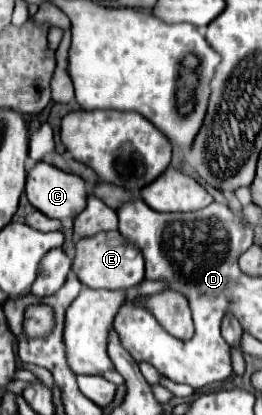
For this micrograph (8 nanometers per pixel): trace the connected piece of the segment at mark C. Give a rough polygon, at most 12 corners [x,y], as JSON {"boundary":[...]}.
{"boundary":[[40,161],[26,175],[26,197],[46,217],[84,211],[82,177]]}

